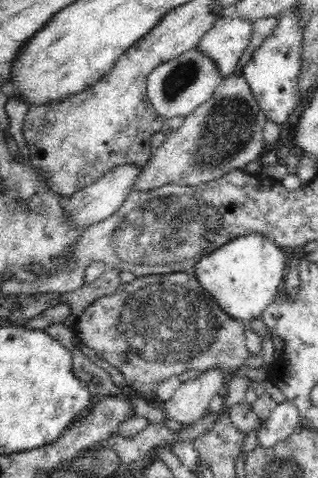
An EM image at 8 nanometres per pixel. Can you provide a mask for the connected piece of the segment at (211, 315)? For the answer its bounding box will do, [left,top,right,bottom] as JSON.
[74,272,250,397]

